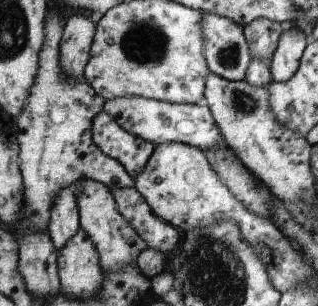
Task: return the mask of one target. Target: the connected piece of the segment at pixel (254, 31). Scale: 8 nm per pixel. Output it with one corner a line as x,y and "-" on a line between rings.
268,18
252,20
244,27
253,57
271,60
284,30
284,24

